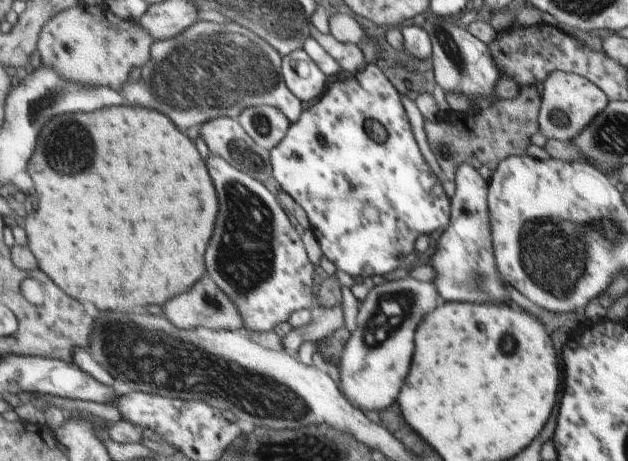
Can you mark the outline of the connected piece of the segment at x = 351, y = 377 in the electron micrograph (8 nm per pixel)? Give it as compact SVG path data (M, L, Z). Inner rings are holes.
M405 277L396 281L386 281L382 285L376 285L364 301L358 307L358 328L351 333L346 343L340 361L340 383L345 399L358 410L382 411L388 409L399 398L402 383L406 381L412 353L414 353L414 333L416 327L422 323L422 319L434 311L442 301L441 291L437 289L437 283L432 281L419 281L412 277Z

